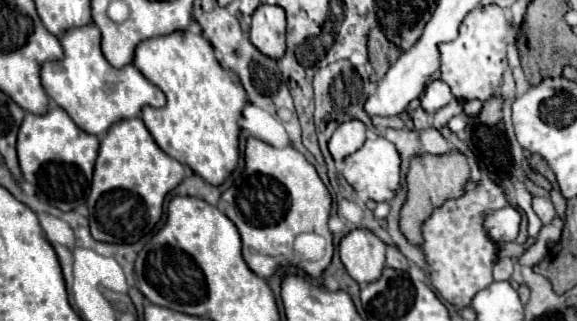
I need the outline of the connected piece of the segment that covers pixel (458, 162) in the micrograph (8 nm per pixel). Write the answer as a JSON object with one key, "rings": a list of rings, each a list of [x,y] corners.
{"rings":[[[448,151],[446,155],[414,155],[410,157],[410,169],[406,173],[408,197],[400,209],[400,229],[414,245],[422,243],[422,221],[430,215],[432,207],[438,207],[448,197],[458,197],[464,193],[464,185],[470,179],[470,169],[466,155],[458,151]]]}

